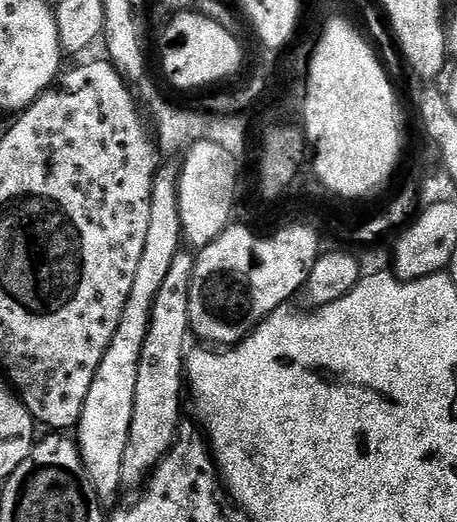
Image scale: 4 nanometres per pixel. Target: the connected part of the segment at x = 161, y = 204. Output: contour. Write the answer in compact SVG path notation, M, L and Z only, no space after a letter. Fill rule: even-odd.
M164 164L154 176L152 198L149 200L147 241L144 242L144 251L140 254L136 274L133 275L132 290L129 291L128 300L121 311L120 323L113 334L112 342L109 343L108 350L105 351L104 358L93 376L78 425L74 429L85 474L98 496L99 503L102 504L112 501L124 482L120 471L123 466L124 446L128 442L131 430L139 356L142 353L144 338L147 337L155 296L163 285L175 254L180 250L181 233L178 170L175 165L172 167Z

